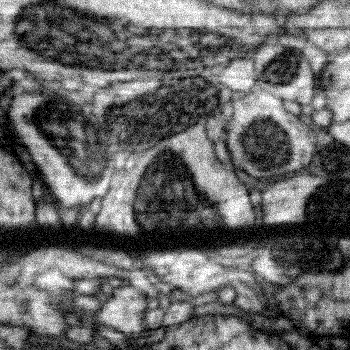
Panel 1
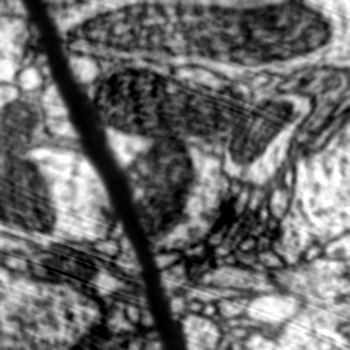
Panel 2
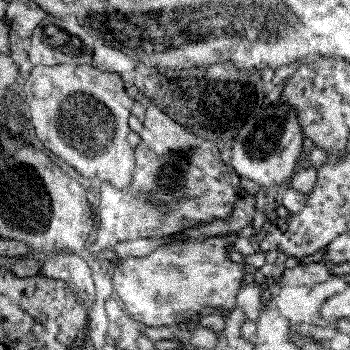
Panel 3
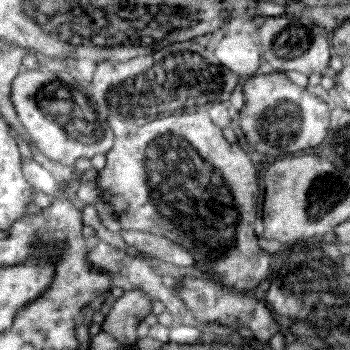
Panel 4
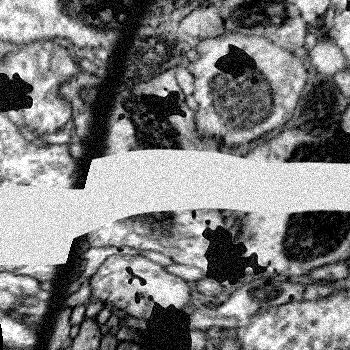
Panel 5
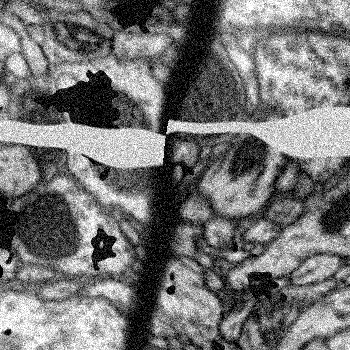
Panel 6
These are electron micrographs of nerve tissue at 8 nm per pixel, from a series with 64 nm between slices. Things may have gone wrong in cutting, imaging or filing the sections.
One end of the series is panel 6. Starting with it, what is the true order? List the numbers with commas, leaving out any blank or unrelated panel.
6, 3, 5, 2, 1, 4

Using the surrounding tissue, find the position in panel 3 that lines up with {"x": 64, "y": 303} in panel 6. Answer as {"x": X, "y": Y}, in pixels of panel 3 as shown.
{"x": 39, "y": 279}

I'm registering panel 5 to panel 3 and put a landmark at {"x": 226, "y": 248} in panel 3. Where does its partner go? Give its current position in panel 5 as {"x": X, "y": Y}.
{"x": 96, "y": 262}

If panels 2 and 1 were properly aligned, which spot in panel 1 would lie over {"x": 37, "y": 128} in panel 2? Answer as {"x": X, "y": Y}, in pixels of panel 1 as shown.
{"x": 316, "y": 161}

